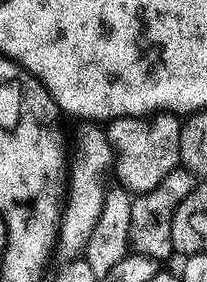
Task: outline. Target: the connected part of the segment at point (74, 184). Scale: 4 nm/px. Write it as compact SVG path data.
M82 123L74 133L73 160L68 165L68 188L64 193L62 221L58 225L56 253L62 256L63 262L69 263L81 258L86 252L94 228L102 215L106 203L108 184L106 172L111 172L116 156L107 130L98 123Z

